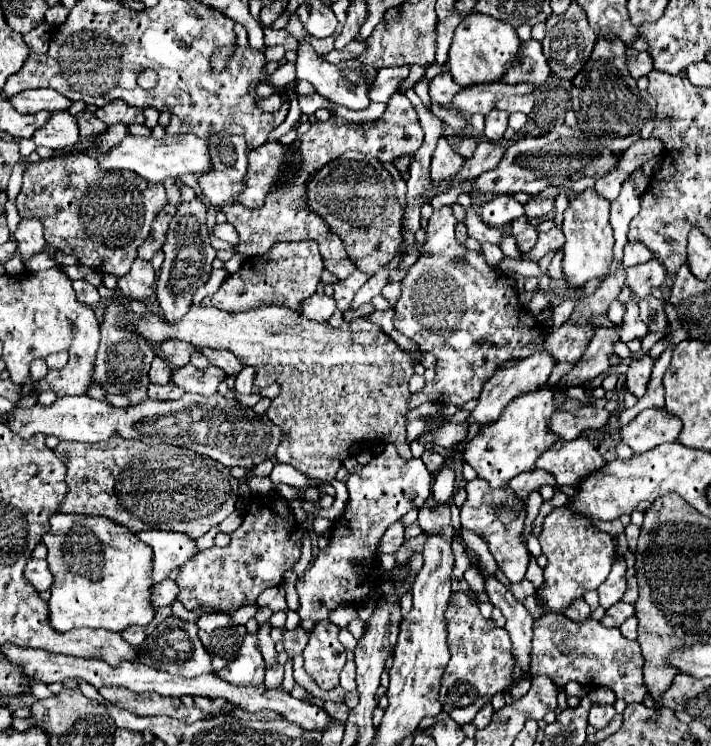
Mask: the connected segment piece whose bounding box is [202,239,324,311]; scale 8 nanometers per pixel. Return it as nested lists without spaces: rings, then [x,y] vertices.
[[[312,239],[306,241],[298,241],[298,243],[276,243],[270,249],[270,261],[264,263],[264,259],[258,259],[260,263],[250,263],[246,261],[246,265],[234,273],[228,275],[226,281],[220,285],[220,289],[206,297],[202,301],[204,307],[216,307],[222,311],[248,311],[254,307],[262,307],[262,305],[274,305],[276,303],[276,295],[286,295],[286,307],[294,309],[298,307],[298,303],[302,303],[302,299],[308,299],[310,295],[316,293],[316,285],[320,281],[320,275],[324,271],[322,267],[322,255],[318,251],[318,243]]]

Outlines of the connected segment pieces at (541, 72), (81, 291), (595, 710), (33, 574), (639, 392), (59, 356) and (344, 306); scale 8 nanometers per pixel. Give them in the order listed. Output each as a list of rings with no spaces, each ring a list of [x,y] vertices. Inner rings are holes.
[[[534,39],[526,41],[524,45],[526,45],[526,63],[518,63],[518,65],[510,67],[502,81],[512,83],[512,85],[524,83],[524,81],[530,81],[534,85],[542,85],[546,81],[546,77],[550,75],[550,67],[548,67],[546,57],[542,53],[542,45]]]
[[[74,281],[74,291],[76,291],[78,301],[84,303],[84,305],[94,307],[94,305],[100,303],[100,295],[98,295],[96,287],[92,283],[88,283],[88,281]]]
[[[594,703],[590,709],[590,725],[594,725],[596,729],[604,729],[612,721],[614,715],[616,715],[616,711],[612,705]]]
[[[30,559],[30,563],[26,563],[24,577],[38,593],[50,589],[50,583],[54,581],[54,577],[50,575],[50,569],[46,567],[46,561],[40,561],[40,559]]]
[[[646,355],[638,361],[632,361],[628,367],[628,377],[626,377],[626,387],[632,395],[642,397],[646,393],[648,381],[650,381],[650,371],[654,367],[654,361]]]
[[[66,351],[57,352],[49,355],[45,359],[45,362],[48,365],[48,367],[51,367],[52,369],[61,369],[67,364],[68,358],[69,356]]]
[[[354,271],[350,277],[346,277],[342,281],[336,281],[332,285],[334,287],[334,299],[336,299],[340,311],[348,311],[350,309],[354,293],[362,287],[362,283],[366,283],[366,279],[368,277],[362,275],[362,271]]]

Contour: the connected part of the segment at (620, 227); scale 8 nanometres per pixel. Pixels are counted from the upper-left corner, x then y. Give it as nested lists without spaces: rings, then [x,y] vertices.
[[[630,179],[624,181],[618,199],[612,201],[612,207],[610,207],[610,223],[614,227],[614,239],[616,239],[616,245],[614,245],[614,261],[612,261],[610,273],[622,261],[622,249],[624,249],[624,245],[628,241],[626,239],[628,223],[634,219],[634,215],[638,215],[638,203],[640,203],[640,199],[634,193],[634,183],[630,183]]]

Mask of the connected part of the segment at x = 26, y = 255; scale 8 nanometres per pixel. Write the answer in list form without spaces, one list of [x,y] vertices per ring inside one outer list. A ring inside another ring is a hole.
[[[22,219],[14,233],[14,239],[18,243],[18,251],[24,263],[34,255],[44,253],[46,249],[46,239],[42,235],[42,223],[38,223],[38,219]]]

